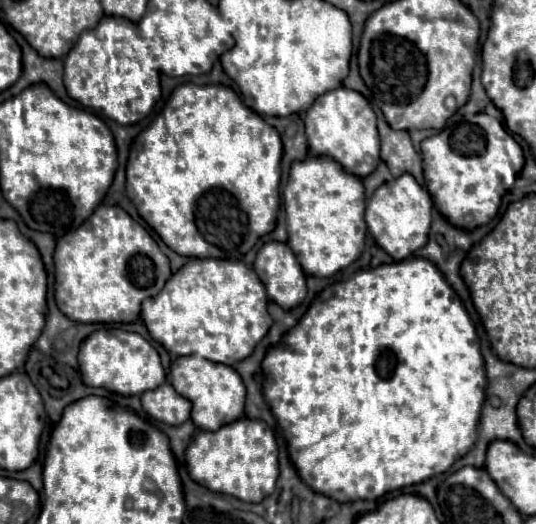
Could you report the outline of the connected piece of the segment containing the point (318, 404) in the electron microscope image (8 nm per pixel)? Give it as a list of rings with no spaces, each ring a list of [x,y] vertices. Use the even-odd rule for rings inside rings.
[[[407,258],[403,262],[381,264],[371,270],[359,270],[353,278],[327,286],[325,290],[319,292],[319,296],[309,306],[309,310],[301,316],[301,320],[281,338],[281,342],[267,352],[261,366],[265,374],[263,396],[287,438],[291,462],[299,470],[299,454],[307,450],[307,486],[319,494],[327,494],[329,498],[335,498],[337,502],[375,500],[391,490],[423,482],[451,468],[451,464],[457,458],[461,458],[475,446],[477,422],[479,422],[479,412],[485,400],[485,386],[487,386],[485,362],[477,342],[475,326],[467,310],[463,308],[463,302],[457,298],[455,290],[445,282],[439,268],[425,258]]]

